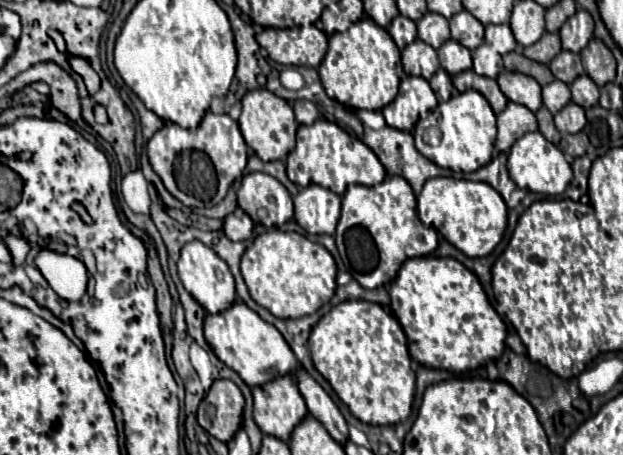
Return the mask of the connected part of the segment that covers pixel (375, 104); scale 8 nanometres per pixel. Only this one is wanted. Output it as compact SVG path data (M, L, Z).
M370 18L354 22L345 32L328 35L328 50L318 74L326 94L346 108L354 110L382 110L398 94L401 80L405 76L400 62L400 50L396 48L390 34L374 24Z

